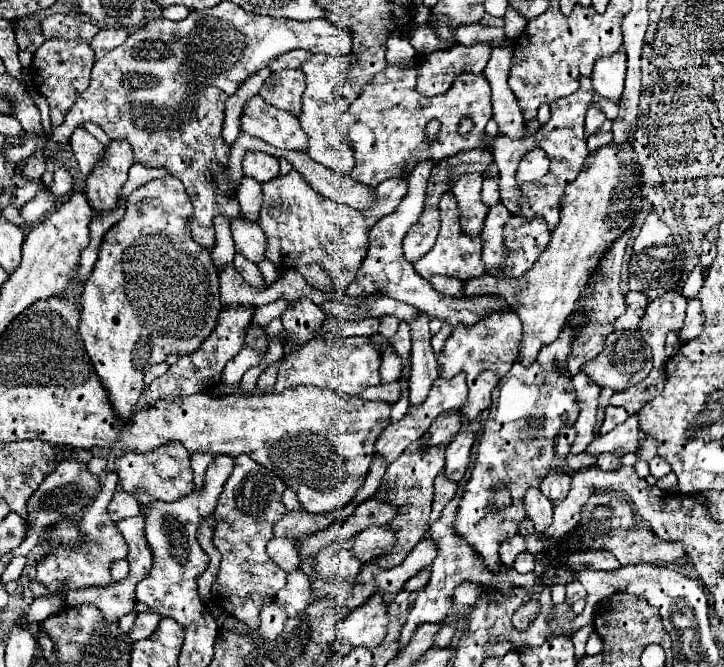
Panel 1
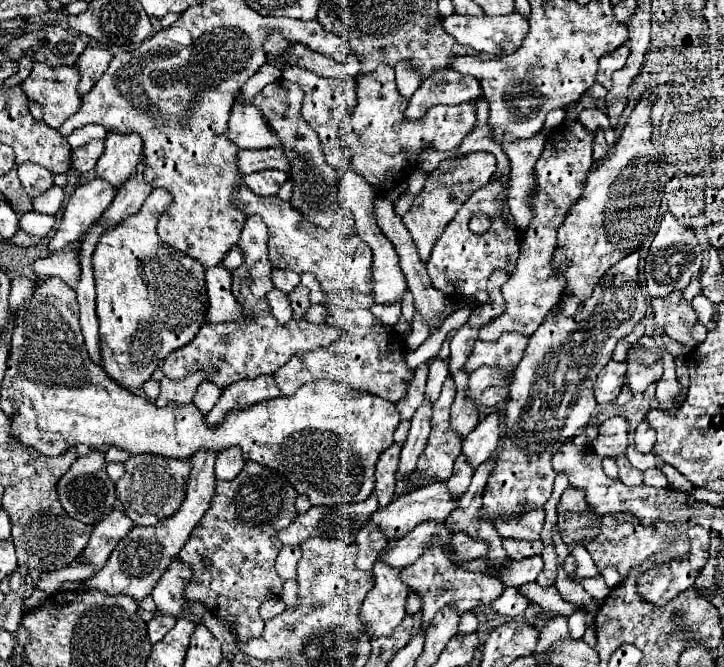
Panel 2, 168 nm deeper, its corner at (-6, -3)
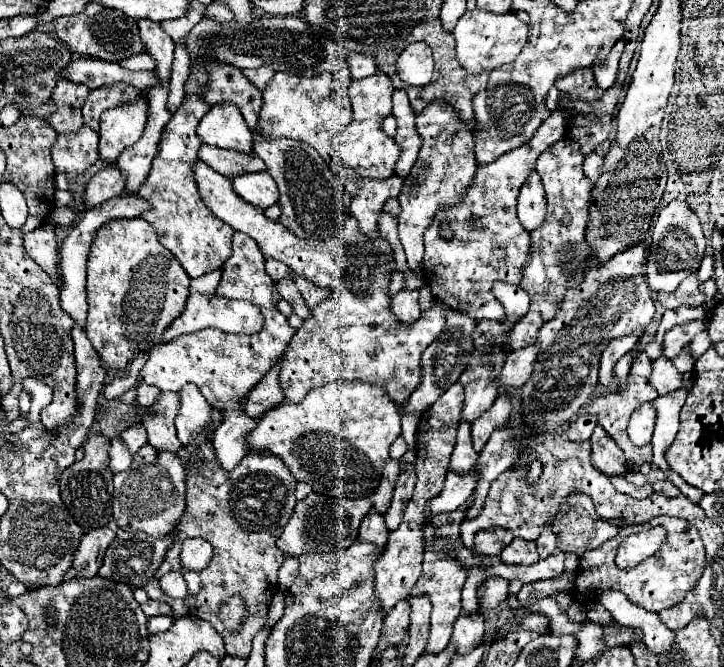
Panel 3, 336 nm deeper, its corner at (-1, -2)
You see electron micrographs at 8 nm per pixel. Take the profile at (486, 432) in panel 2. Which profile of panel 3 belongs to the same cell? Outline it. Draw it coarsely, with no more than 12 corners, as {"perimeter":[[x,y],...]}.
{"perimeter":[[503,391],[491,409],[473,423],[473,447],[481,451],[491,433],[511,415],[509,393]]}

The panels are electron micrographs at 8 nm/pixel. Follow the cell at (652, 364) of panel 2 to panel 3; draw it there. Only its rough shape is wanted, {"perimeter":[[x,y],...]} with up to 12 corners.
{"perimeter":[[665,357],[653,361],[651,385],[659,395],[691,391],[693,373],[681,373]]}

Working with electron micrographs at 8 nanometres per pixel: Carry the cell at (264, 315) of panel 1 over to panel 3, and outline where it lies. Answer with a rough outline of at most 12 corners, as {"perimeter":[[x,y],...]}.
{"perimeter":[[267,259],[267,273],[273,281],[289,275],[287,265]]}

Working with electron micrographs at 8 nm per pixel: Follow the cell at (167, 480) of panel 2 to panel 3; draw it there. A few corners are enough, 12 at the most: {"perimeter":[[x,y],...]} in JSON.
{"perimeter":[[141,447],[113,477],[127,533],[169,535],[185,511],[185,467]]}

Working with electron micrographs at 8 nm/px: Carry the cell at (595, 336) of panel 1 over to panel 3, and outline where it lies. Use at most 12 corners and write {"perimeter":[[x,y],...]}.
{"perimeter":[[645,353],[633,361],[631,375],[651,377],[651,361]]}

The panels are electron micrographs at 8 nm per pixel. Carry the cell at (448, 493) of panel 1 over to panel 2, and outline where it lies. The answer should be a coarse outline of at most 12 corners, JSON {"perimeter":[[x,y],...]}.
{"perimeter":[[460,454],[446,480],[452,498],[470,486],[474,470]]}

